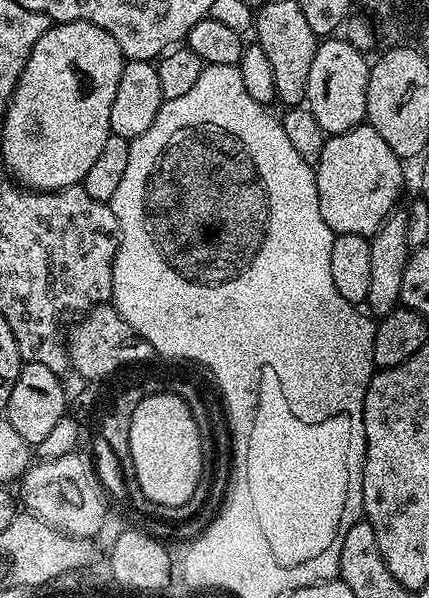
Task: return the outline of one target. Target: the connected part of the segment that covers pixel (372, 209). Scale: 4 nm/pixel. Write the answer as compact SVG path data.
M367 123L354 127L345 133L331 134L322 147L322 155L314 162L316 186L318 187L318 207L322 207L322 219L333 234L349 233L371 238L384 225L384 220L397 208L400 192L404 189L404 169L402 158L390 151L386 139L374 131Z

